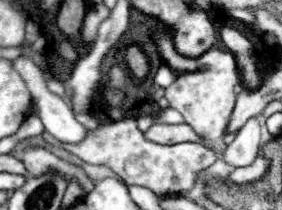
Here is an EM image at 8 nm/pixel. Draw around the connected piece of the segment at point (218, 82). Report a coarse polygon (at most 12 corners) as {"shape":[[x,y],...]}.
{"shape":[[230,52],[186,72],[166,98],[222,152],[240,73]]}

